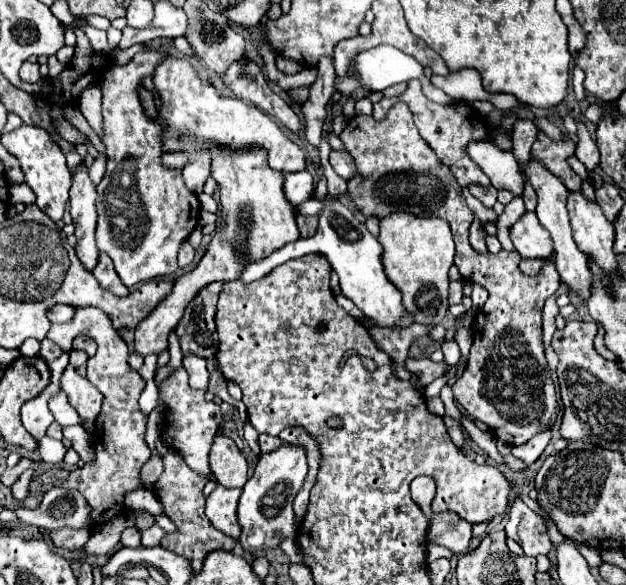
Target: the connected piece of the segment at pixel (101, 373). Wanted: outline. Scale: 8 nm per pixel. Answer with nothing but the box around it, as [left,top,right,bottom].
[47,306,151,526]

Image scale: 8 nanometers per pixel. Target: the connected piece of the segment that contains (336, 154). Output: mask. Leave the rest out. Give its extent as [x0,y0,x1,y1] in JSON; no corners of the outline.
[329,150,355,180]

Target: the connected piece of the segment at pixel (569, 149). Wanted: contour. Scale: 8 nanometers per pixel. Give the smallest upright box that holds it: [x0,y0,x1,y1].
[531,136,583,192]

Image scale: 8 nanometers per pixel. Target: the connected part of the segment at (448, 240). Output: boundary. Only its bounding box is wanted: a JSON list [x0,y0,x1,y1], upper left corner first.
[379,212,455,326]

